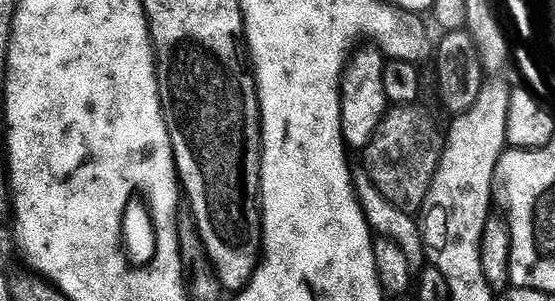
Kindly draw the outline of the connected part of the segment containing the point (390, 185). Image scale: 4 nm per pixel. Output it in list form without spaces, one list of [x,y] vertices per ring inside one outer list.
[[[419,105],[392,106],[383,116],[371,144],[365,148],[365,164],[377,189],[397,209],[412,216],[424,210],[441,154],[441,135],[435,132],[430,113],[421,108]]]

